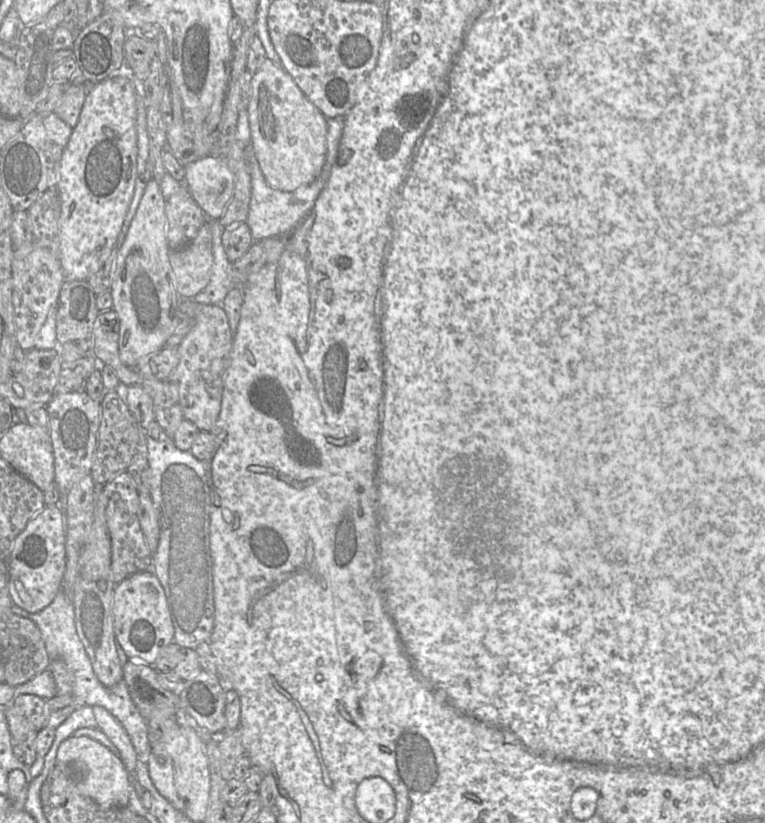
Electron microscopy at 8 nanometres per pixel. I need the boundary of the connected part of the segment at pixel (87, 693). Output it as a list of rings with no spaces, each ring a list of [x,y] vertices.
[[[62,582],[62,587],[54,601],[43,610],[31,613],[14,603],[10,610],[17,615],[32,620],[39,627],[51,660],[62,662],[71,674],[73,679],[72,693],[74,696],[85,705],[102,706],[112,713],[129,735],[138,759],[147,762],[151,748],[147,721],[133,702],[124,679],[112,687],[106,687],[96,676],[90,658],[77,634],[73,602],[74,595],[75,583],[72,586],[63,586]]]

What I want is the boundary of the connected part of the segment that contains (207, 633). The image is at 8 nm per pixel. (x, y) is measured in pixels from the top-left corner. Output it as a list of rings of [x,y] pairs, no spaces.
[[[146,434],[150,471],[150,496],[158,517],[160,539],[152,556],[151,571],[160,580],[174,626],[174,643],[189,649],[208,643],[215,626],[213,561],[209,550],[209,487],[204,462],[188,450],[178,449],[169,438],[155,440]]]

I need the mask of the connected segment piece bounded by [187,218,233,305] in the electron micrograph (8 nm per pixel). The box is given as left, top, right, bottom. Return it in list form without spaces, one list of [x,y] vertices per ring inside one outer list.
[[[207,218],[212,233],[213,266],[208,285],[195,297],[187,298],[203,304],[222,304],[233,288],[233,264],[222,243],[223,227],[218,220]]]

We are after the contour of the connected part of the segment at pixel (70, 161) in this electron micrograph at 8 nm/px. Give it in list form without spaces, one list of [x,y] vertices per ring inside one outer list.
[[[119,75],[91,85],[77,125],[63,151],[56,189],[61,200],[60,264],[68,281],[87,280],[111,254],[134,195],[137,170],[137,88],[140,83]]]

